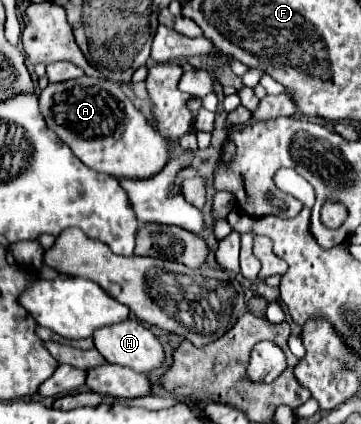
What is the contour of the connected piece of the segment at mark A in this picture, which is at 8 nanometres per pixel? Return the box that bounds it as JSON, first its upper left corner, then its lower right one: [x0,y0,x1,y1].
[40,75,168,177]

